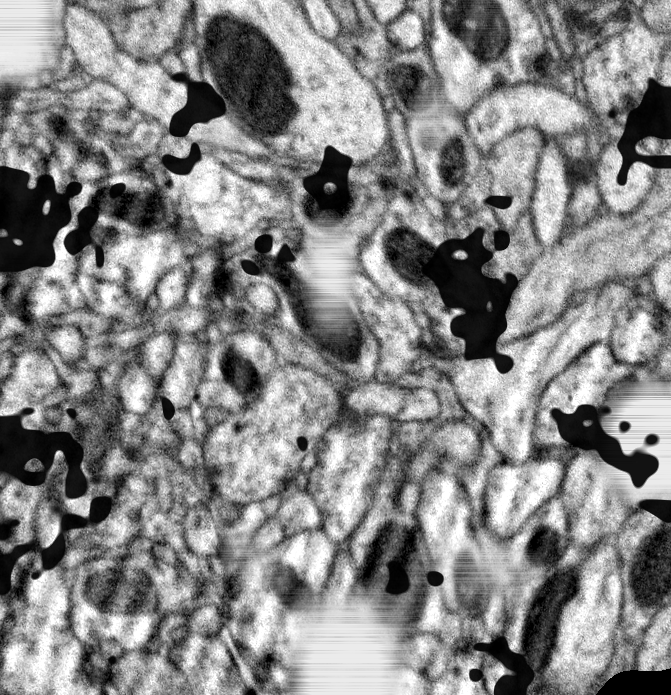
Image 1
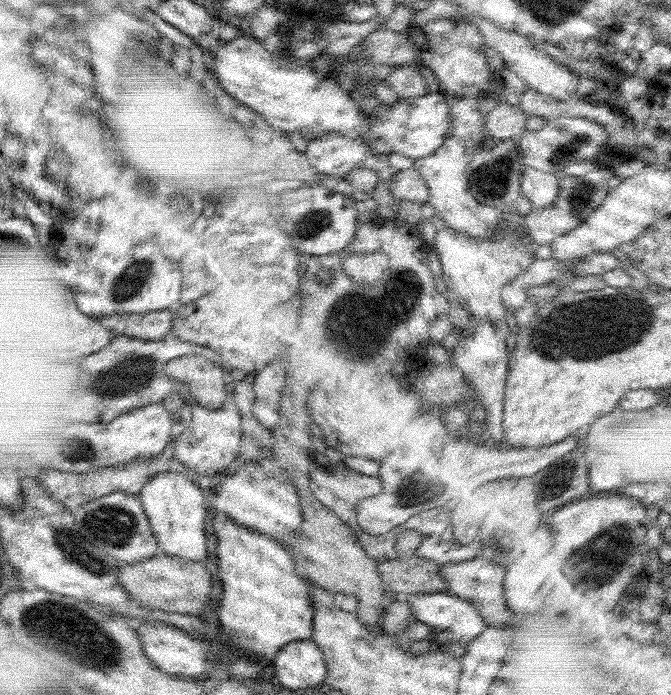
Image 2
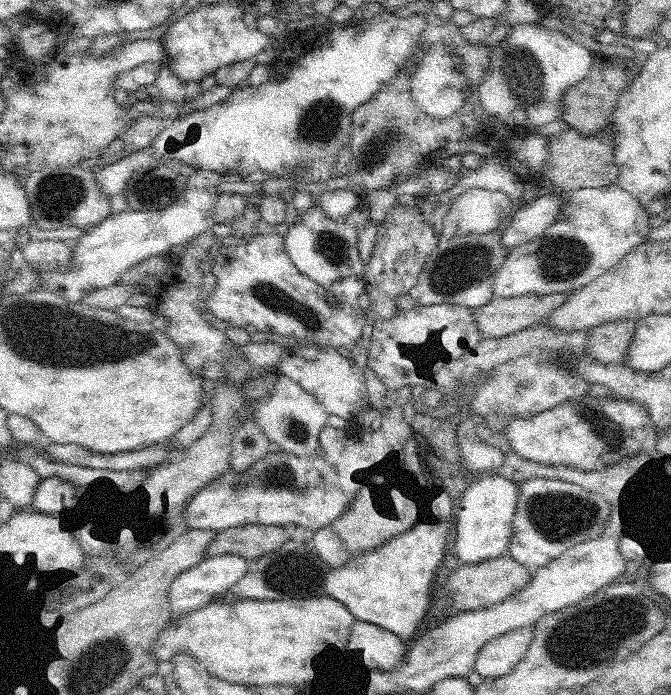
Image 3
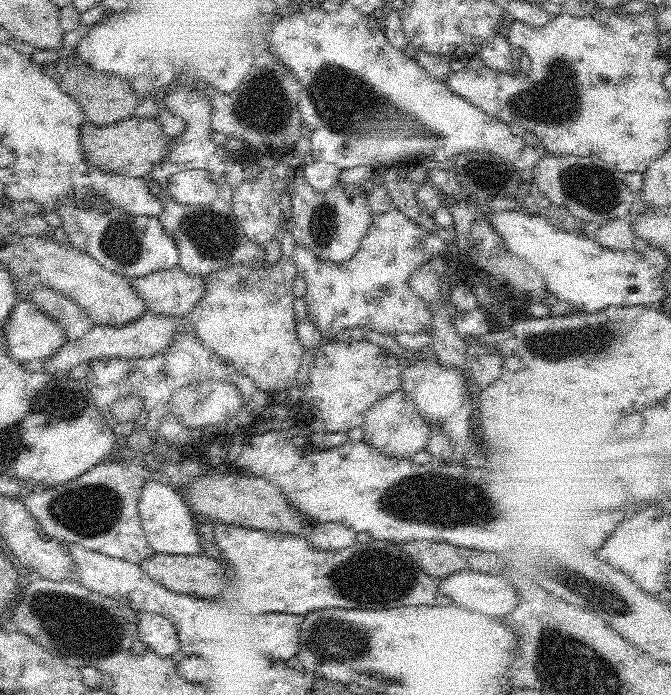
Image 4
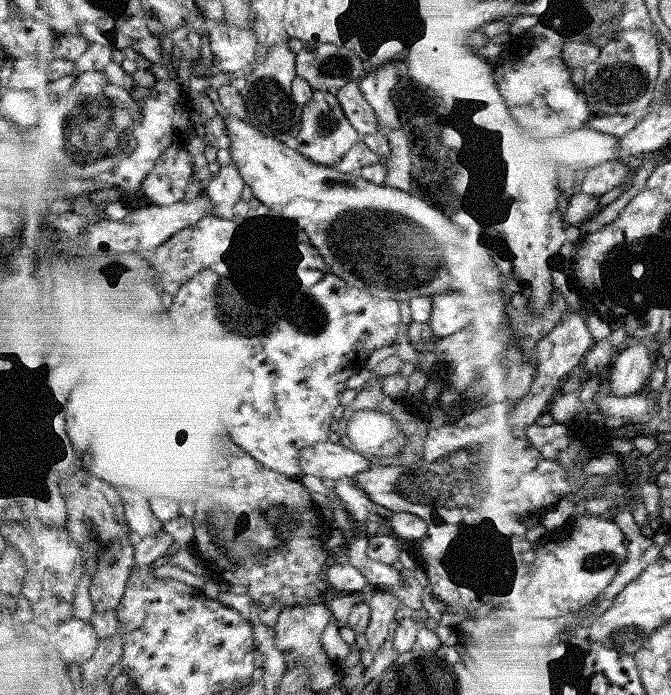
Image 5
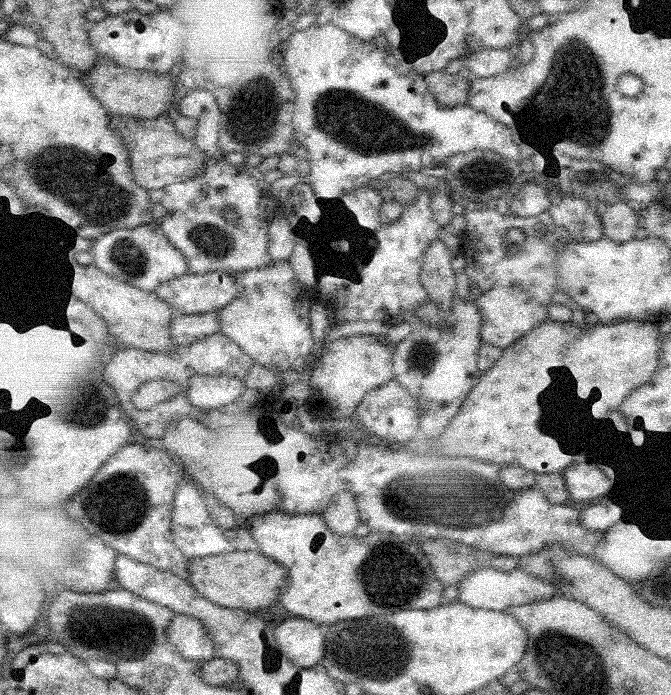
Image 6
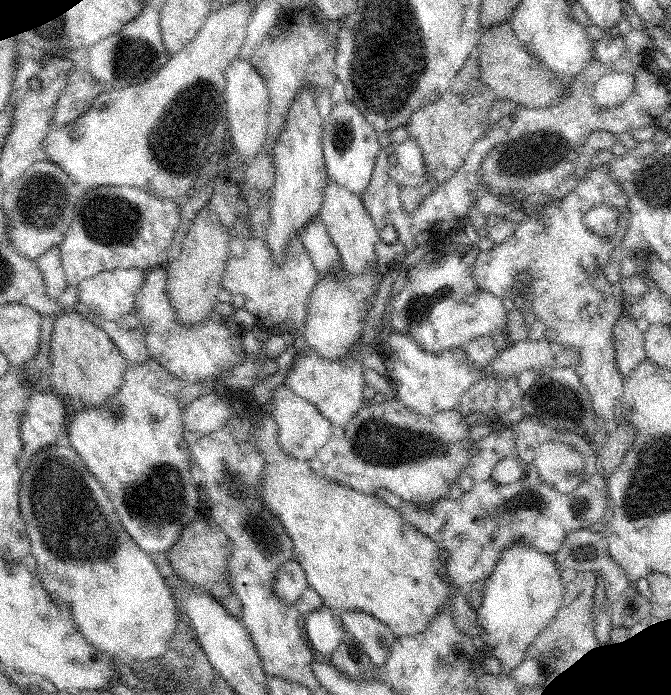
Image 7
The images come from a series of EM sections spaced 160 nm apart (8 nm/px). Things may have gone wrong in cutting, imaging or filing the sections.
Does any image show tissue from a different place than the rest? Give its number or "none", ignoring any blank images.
5

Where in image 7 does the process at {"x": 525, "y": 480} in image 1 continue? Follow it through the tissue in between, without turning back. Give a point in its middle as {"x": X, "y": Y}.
{"x": 107, "y": 296}

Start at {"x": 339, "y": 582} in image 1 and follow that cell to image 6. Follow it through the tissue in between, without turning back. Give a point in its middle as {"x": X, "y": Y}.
{"x": 195, "y": 293}

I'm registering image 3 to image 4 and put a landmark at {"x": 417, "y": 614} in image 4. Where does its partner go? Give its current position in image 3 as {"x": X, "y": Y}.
{"x": 247, "y": 602}

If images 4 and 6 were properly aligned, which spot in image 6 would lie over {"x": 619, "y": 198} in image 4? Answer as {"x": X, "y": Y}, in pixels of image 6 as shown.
{"x": 620, "y": 197}

